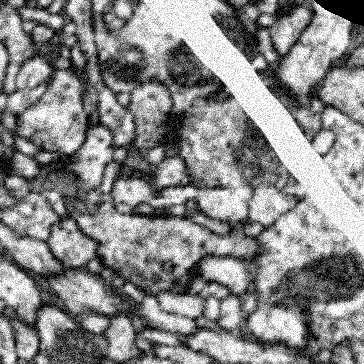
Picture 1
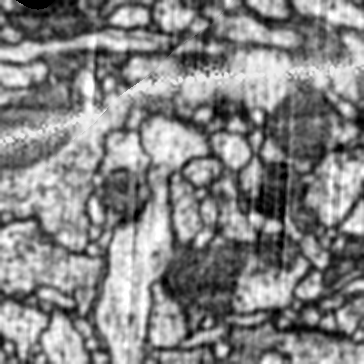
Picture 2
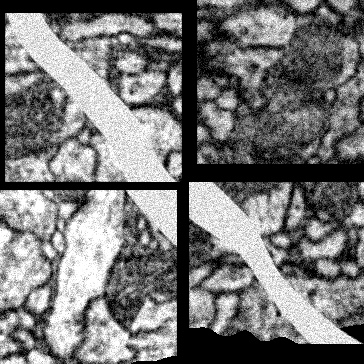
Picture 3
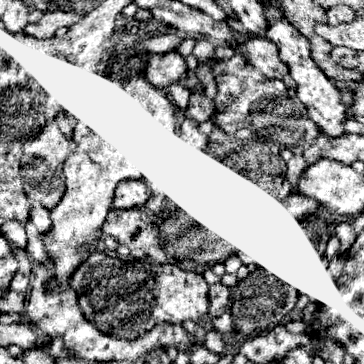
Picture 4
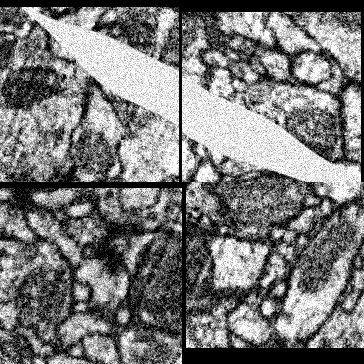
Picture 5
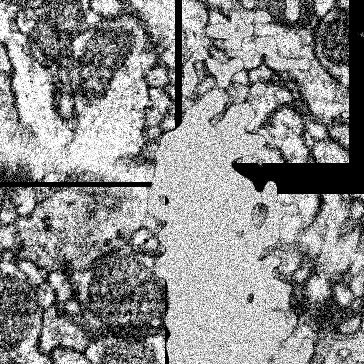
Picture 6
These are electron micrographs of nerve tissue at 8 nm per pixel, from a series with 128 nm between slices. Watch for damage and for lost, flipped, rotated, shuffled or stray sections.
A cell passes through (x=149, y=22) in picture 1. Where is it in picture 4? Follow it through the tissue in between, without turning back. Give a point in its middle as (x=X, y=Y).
(x=123, y=299)

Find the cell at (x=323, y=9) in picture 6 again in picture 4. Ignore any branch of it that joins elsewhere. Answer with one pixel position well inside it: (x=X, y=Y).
(x=340, y=14)

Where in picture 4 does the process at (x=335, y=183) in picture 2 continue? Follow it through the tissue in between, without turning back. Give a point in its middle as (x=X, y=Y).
(x=356, y=146)

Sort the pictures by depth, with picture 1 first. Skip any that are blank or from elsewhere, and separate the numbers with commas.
1, 2, 3, 4, 5, 6

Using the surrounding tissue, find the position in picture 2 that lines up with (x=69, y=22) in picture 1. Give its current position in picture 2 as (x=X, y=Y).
(x=350, y=276)

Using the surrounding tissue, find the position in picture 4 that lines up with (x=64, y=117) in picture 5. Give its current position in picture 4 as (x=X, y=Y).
(x=9, y=129)

